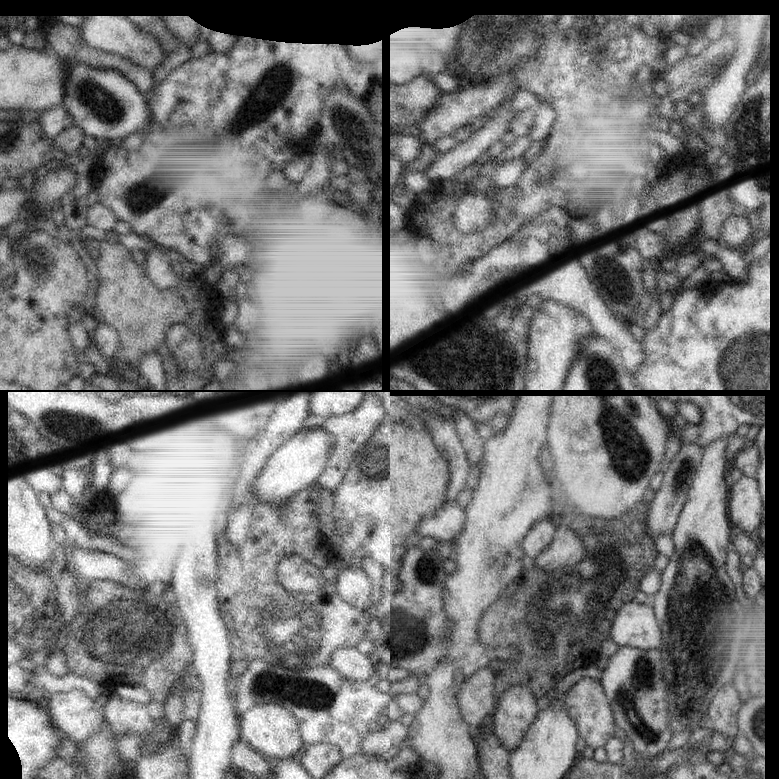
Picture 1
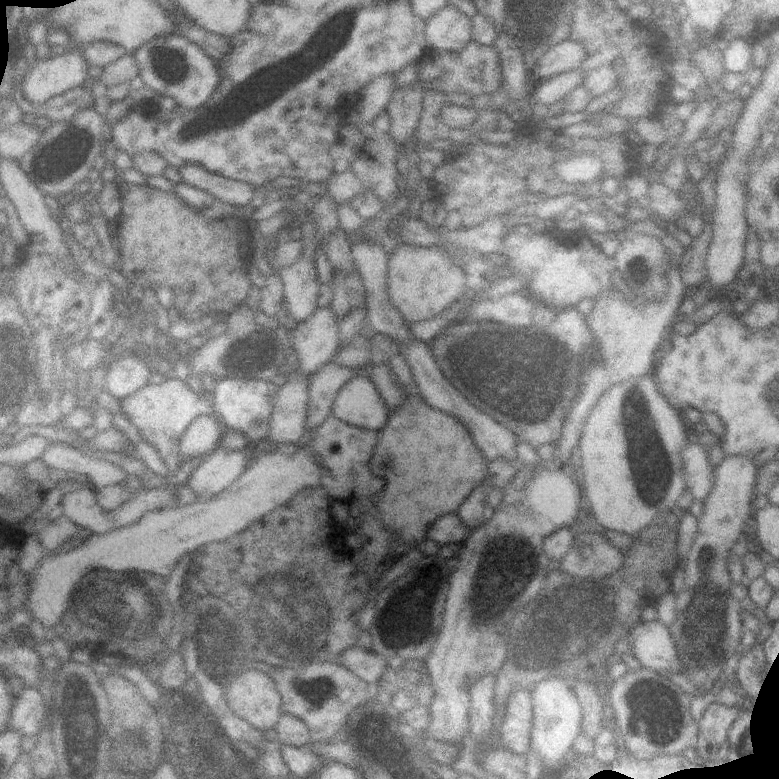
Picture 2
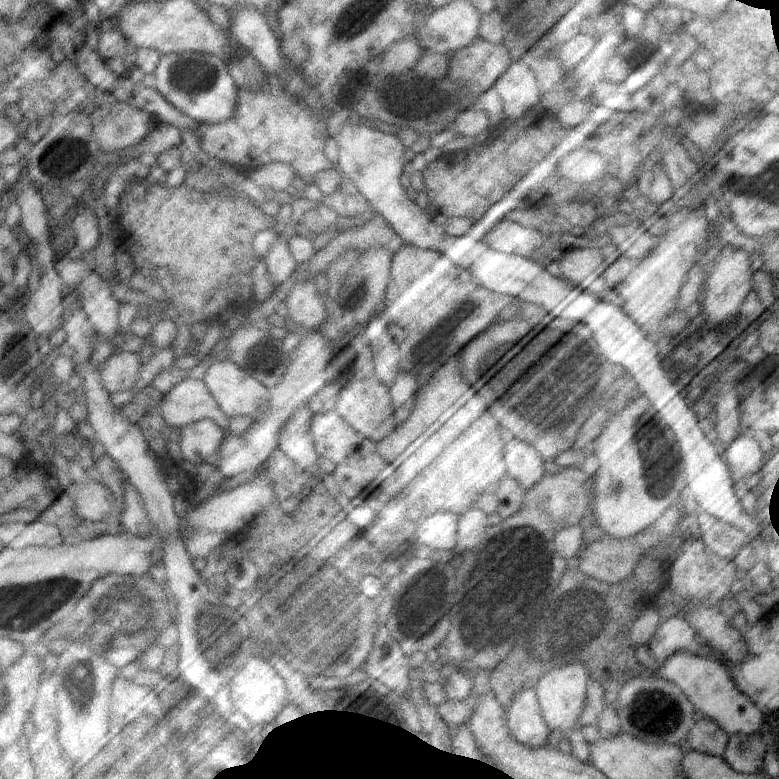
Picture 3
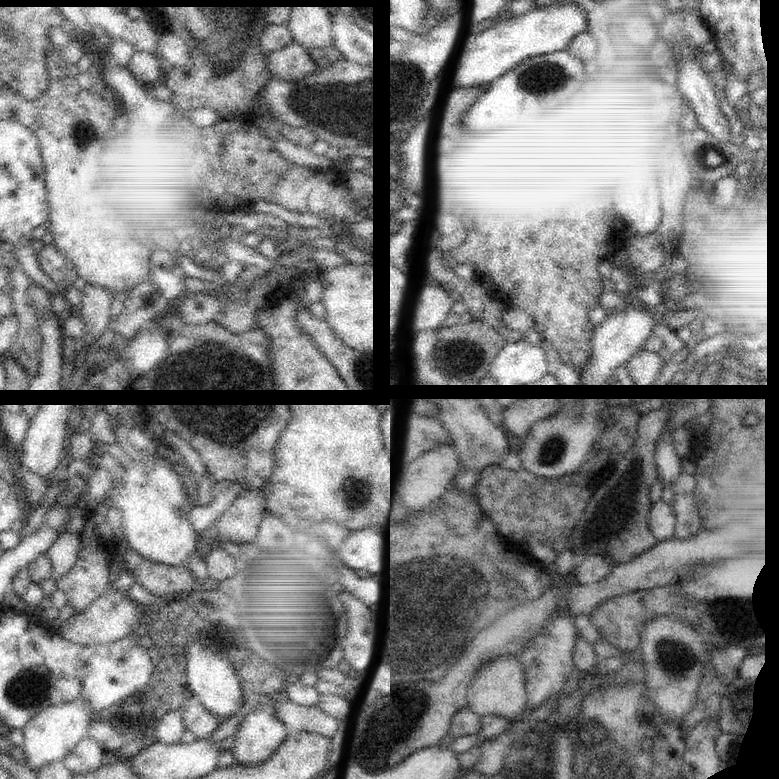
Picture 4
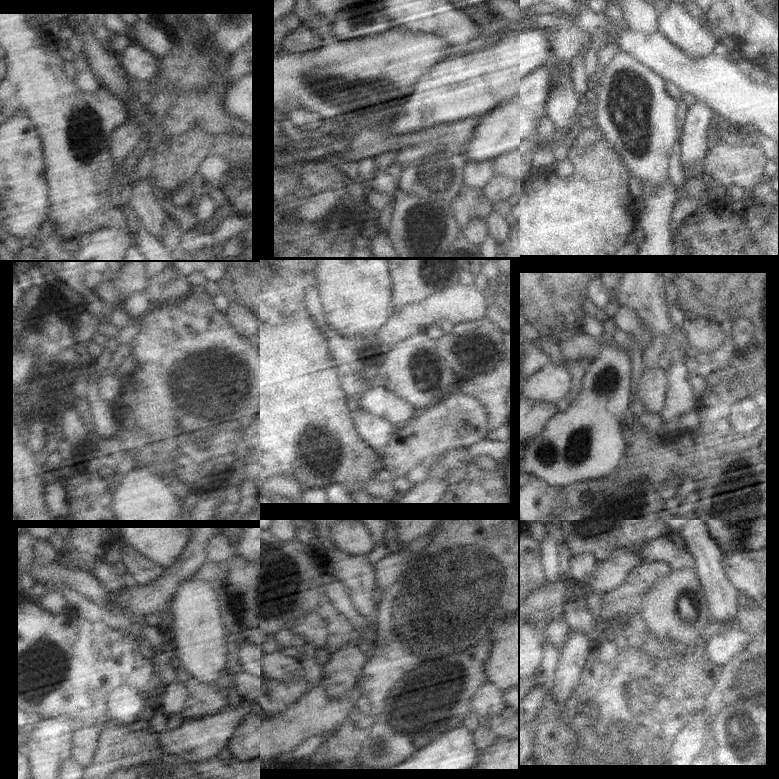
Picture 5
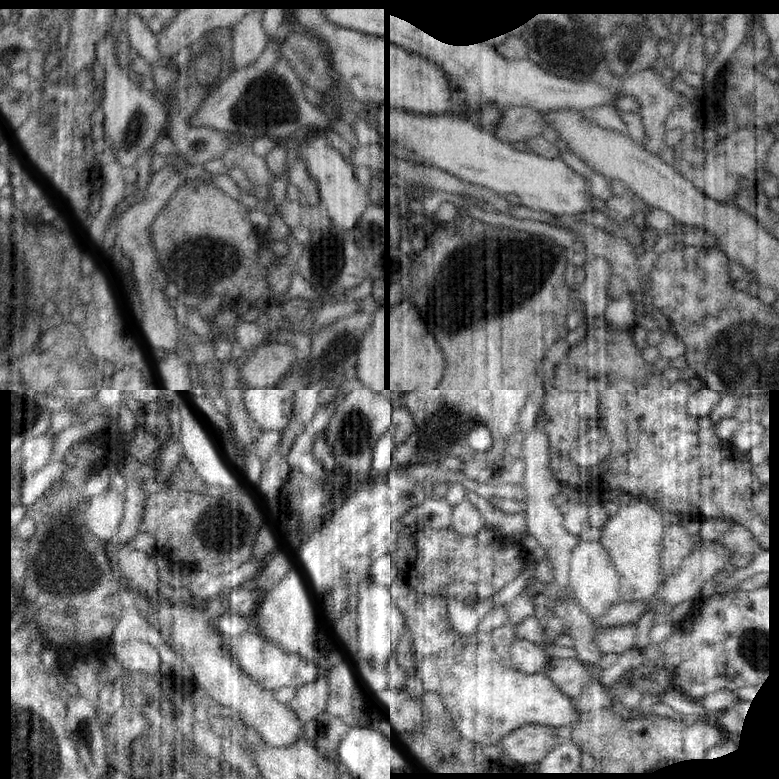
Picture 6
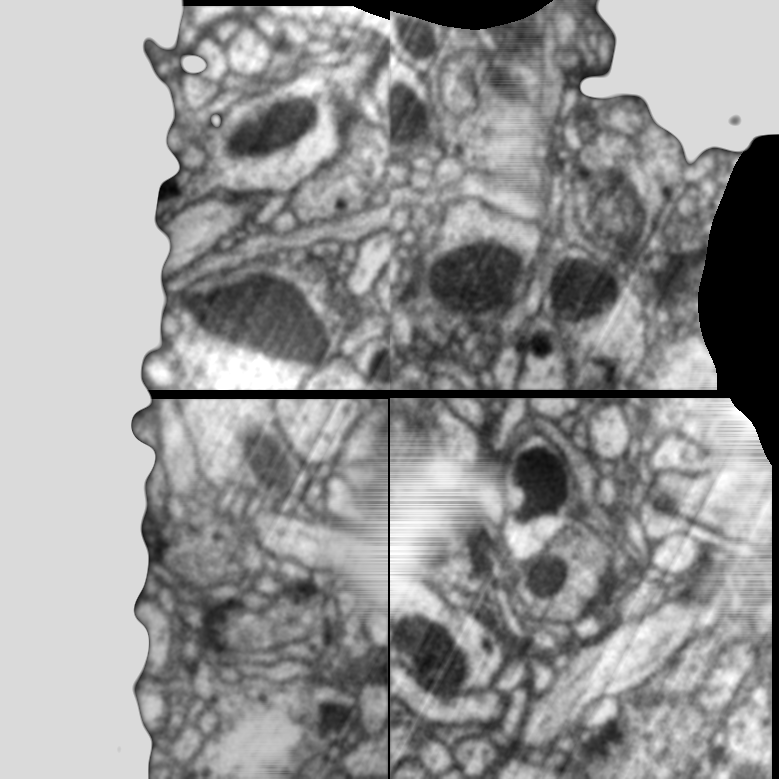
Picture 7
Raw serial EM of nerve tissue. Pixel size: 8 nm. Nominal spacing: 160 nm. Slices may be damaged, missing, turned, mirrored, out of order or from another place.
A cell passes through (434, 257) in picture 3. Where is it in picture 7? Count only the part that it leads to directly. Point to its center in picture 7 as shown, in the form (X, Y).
(314, 409)

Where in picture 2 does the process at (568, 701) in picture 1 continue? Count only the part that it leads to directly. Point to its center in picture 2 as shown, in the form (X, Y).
(593, 722)

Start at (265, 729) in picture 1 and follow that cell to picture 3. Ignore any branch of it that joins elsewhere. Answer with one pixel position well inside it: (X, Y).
(259, 692)

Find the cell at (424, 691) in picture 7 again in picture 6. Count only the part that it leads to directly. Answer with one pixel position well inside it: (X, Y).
(273, 669)

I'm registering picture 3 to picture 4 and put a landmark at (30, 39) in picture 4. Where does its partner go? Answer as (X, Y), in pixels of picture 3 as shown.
(734, 32)

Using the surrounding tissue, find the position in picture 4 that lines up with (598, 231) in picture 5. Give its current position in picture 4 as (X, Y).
(570, 228)

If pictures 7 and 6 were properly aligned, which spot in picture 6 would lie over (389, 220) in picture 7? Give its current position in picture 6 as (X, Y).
(345, 186)

